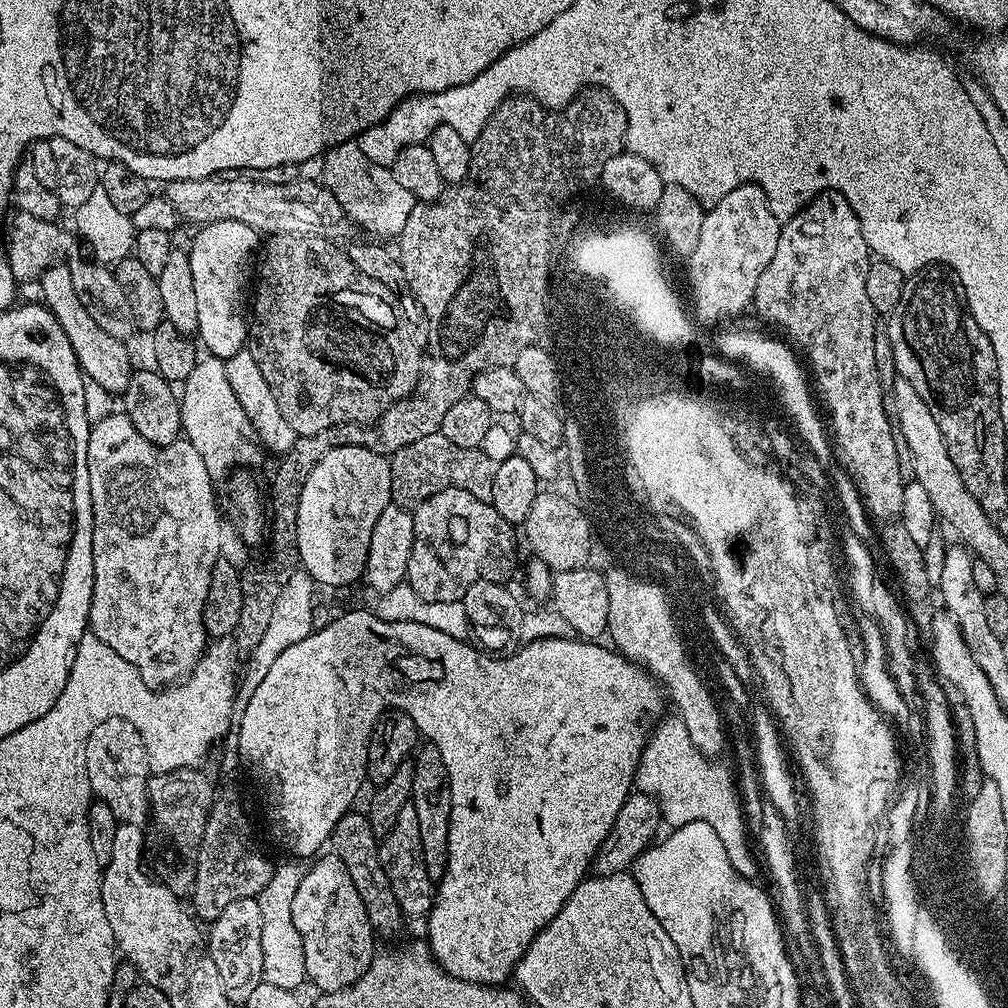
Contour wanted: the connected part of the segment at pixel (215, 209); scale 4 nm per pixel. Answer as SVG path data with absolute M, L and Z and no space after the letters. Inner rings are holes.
M236 174L231 178L223 175L189 180L170 180L166 184L166 195L170 206L178 210L185 225L203 226L229 220L246 222L265 237L273 236L323 236L335 237L346 224L345 213L335 202L331 193L321 184L302 178L294 183L262 182L255 178L243 180L243 175Z

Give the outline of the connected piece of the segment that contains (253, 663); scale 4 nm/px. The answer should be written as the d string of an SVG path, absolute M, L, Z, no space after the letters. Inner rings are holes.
M298 570L286 578L286 586L282 586L282 594L278 594L278 602L274 602L274 614L270 617L270 623L266 625L266 634L262 634L262 642L254 646L252 652L247 653L248 669L243 669L238 680L234 706L232 707L232 724L239 726L242 722L242 714L246 714L246 706L250 703L250 698L254 690L262 683L262 678L266 678L270 665L280 657L294 642L302 642L314 630L312 624L312 599L315 598L317 589L314 581L307 572ZM313 588L313 589L312 589Z

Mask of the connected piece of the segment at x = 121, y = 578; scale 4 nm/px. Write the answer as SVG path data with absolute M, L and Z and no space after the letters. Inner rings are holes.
M116 410L109 416L93 423L88 429L88 469L90 470L90 498L92 499L92 557L94 558L94 590L92 605L88 615L91 635L97 636L110 650L118 654L138 674L142 674L142 682L154 689L167 688L183 681L191 673L192 668L206 651L206 633L202 622L202 610L206 602L206 594L210 586L210 570L214 570L214 562L221 559L220 552L220 508L216 505L216 488L214 477L208 472L206 462L198 450L186 438L167 444L165 448L157 448L155 444L146 442L138 430L134 430L134 422L125 416L123 411Z

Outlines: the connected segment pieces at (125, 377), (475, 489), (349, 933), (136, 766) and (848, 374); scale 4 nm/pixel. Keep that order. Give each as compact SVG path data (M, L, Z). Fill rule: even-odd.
M53 266L39 277L40 292L43 303L56 315L57 322L62 326L66 338L70 338L70 346L76 355L76 361L80 364L83 375L89 381L92 380L104 392L116 392L122 394L130 382L134 365L128 361L128 348L123 339L112 337L88 312L85 301L76 292L74 282L67 267Z
M440 431L435 432L426 438L418 438L418 442L410 442L410 446L402 446L402 450L390 458L392 500L402 508L411 509L442 490L461 488L470 490L474 498L491 501L495 473L496 464L480 448L454 446L450 438L446 438Z
M335 854L327 855L321 855L315 861L317 864L313 863L309 867L294 894L294 926L298 926L298 934L302 936L302 950L306 954L306 974L308 980L316 983L324 994L340 992L343 988L358 982L358 978L366 974L374 955L374 947L372 948L374 933L366 918L362 898L358 898L358 890L350 874L346 874L346 866L342 866L342 862Z
M115 716L106 718L99 726L94 726L94 734L90 734L86 742L86 770L93 797L106 802L106 806L114 810L117 822L143 825L149 819L148 751L143 745L143 738L139 736L133 724Z
M819 192L807 208L783 221L774 258L762 271L752 298L757 314L766 323L781 328L784 331L783 339L806 361L811 383L816 383L816 392L828 411L826 424L833 441L842 436L838 432L842 430L842 424L856 426L858 414L866 414L868 410L876 408L884 409L882 398L886 395L886 389L880 385L880 372L876 368L878 314L874 306L870 306L870 298L866 295L869 263L870 249L850 202L846 202L846 198L837 192Z

